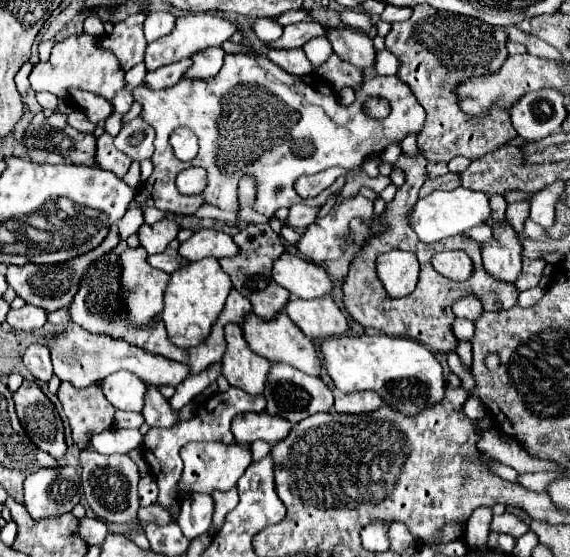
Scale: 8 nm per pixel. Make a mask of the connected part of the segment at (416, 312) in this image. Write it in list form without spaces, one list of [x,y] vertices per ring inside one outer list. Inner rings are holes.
[[[401,154],[399,160],[395,162],[395,166],[405,170],[405,184],[397,190],[397,196],[393,198],[393,202],[389,202],[385,206],[385,210],[381,212],[381,222],[385,226],[389,226],[387,230],[383,230],[381,234],[373,234],[371,238],[367,238],[361,246],[361,250],[357,252],[357,256],[351,260],[347,274],[343,276],[343,292],[345,292],[345,308],[347,312],[363,326],[371,326],[377,328],[385,334],[391,336],[407,336],[413,338],[417,342],[423,342],[435,350],[443,350],[443,352],[453,352],[459,346],[459,340],[453,334],[453,322],[455,322],[455,314],[451,312],[451,306],[465,298],[465,296],[475,296],[481,300],[483,310],[509,310],[515,306],[517,302],[517,290],[513,284],[497,284],[493,280],[489,280],[489,276],[485,276],[483,264],[481,264],[481,244],[475,242],[469,236],[453,236],[453,240],[441,240],[437,244],[425,244],[417,238],[415,230],[409,226],[409,216],[413,212],[413,204],[417,202],[419,196],[419,188],[425,182],[425,166],[427,162],[423,160],[423,156],[419,154],[417,158],[409,158],[407,154]],[[389,250],[411,250],[419,264],[421,264],[421,272],[419,272],[419,284],[417,288],[407,296],[407,298],[393,299],[385,292],[383,285],[379,282],[377,274],[375,274],[375,258],[381,252],[389,252]],[[441,250],[463,250],[467,252],[467,256],[473,260],[473,274],[469,280],[463,282],[455,282],[449,280],[445,276],[441,276],[433,264],[431,258],[441,252]]]

